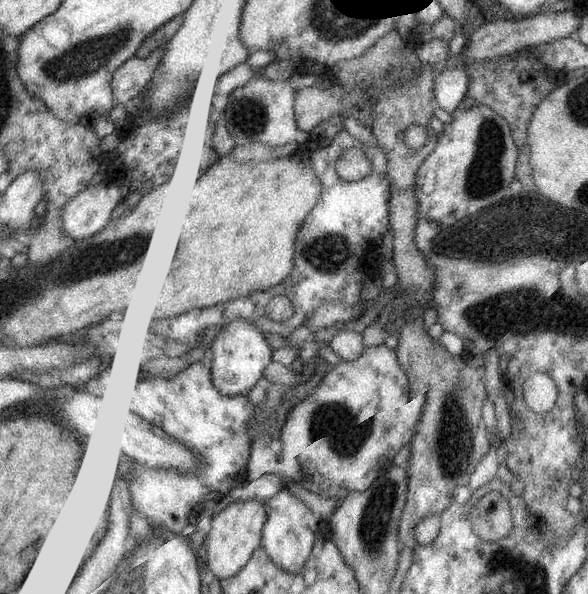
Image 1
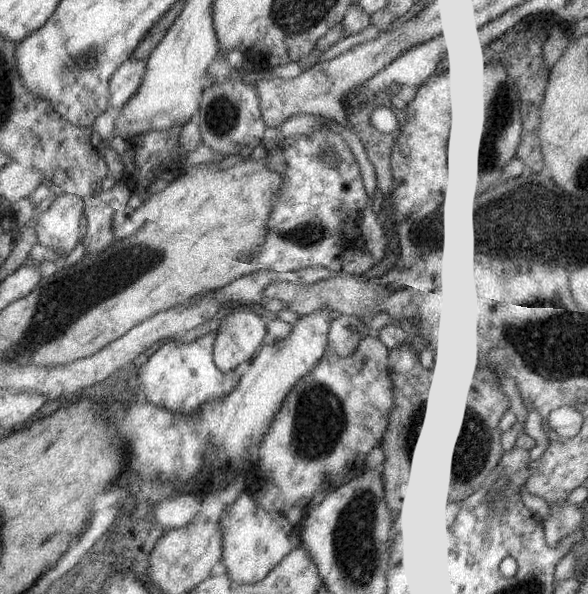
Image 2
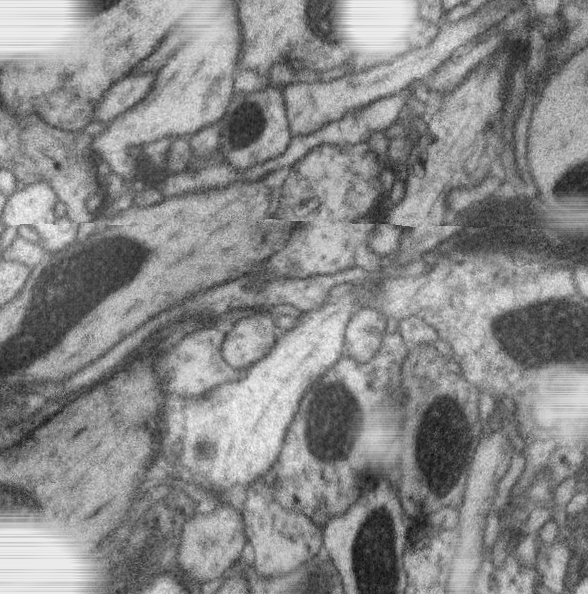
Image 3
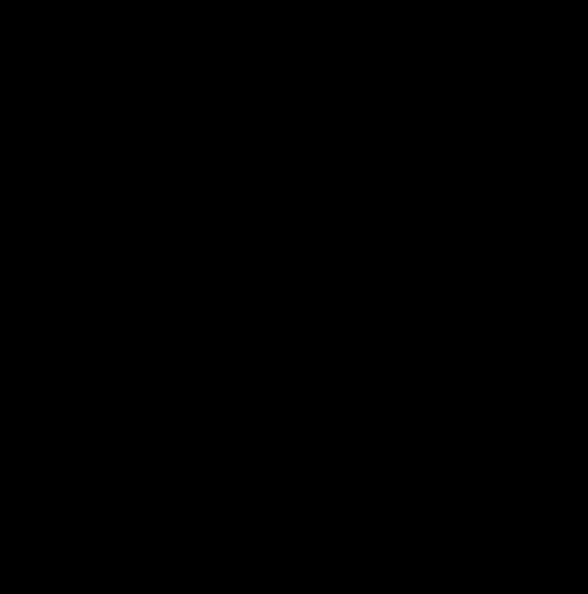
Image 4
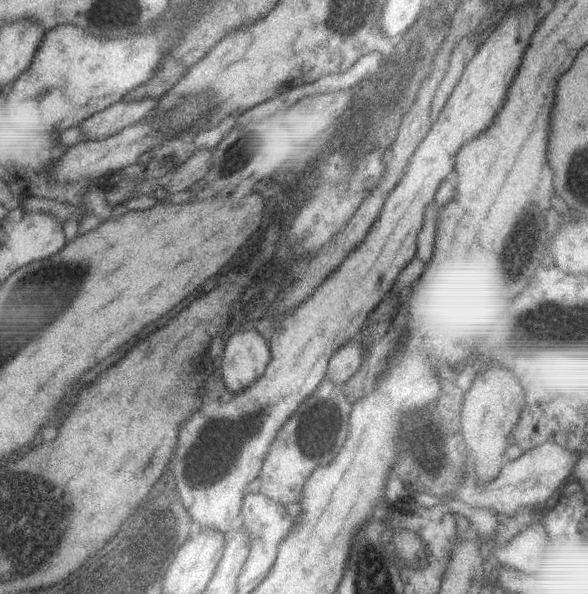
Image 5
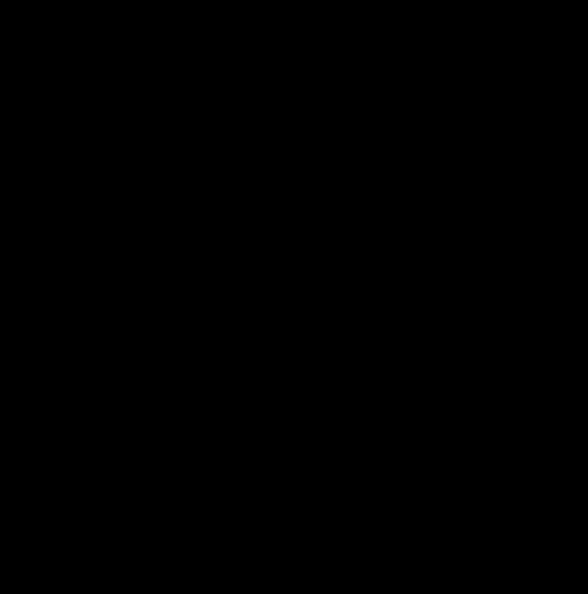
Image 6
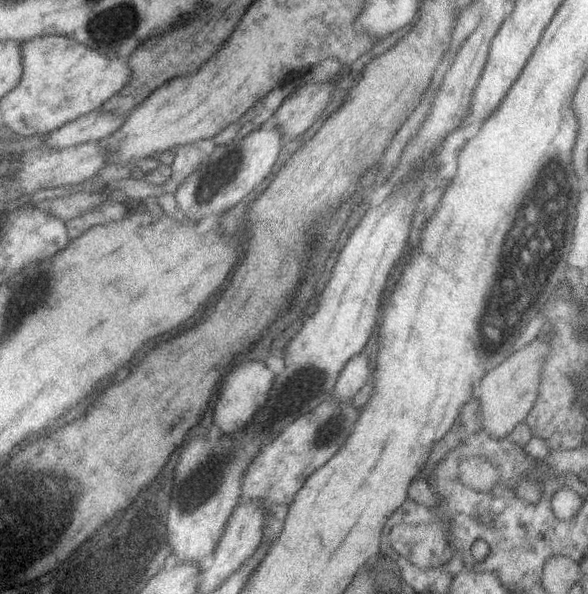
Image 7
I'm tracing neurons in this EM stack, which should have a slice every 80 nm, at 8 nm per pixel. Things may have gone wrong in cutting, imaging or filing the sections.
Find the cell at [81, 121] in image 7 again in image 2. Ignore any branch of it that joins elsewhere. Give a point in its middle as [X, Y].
[127, 78]

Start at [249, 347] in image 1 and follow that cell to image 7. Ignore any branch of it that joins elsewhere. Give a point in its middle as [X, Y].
[244, 394]

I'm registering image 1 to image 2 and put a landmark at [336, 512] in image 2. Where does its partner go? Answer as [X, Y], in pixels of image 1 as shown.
[359, 514]

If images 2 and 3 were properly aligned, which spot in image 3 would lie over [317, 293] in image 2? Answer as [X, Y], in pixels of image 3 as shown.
[330, 291]

